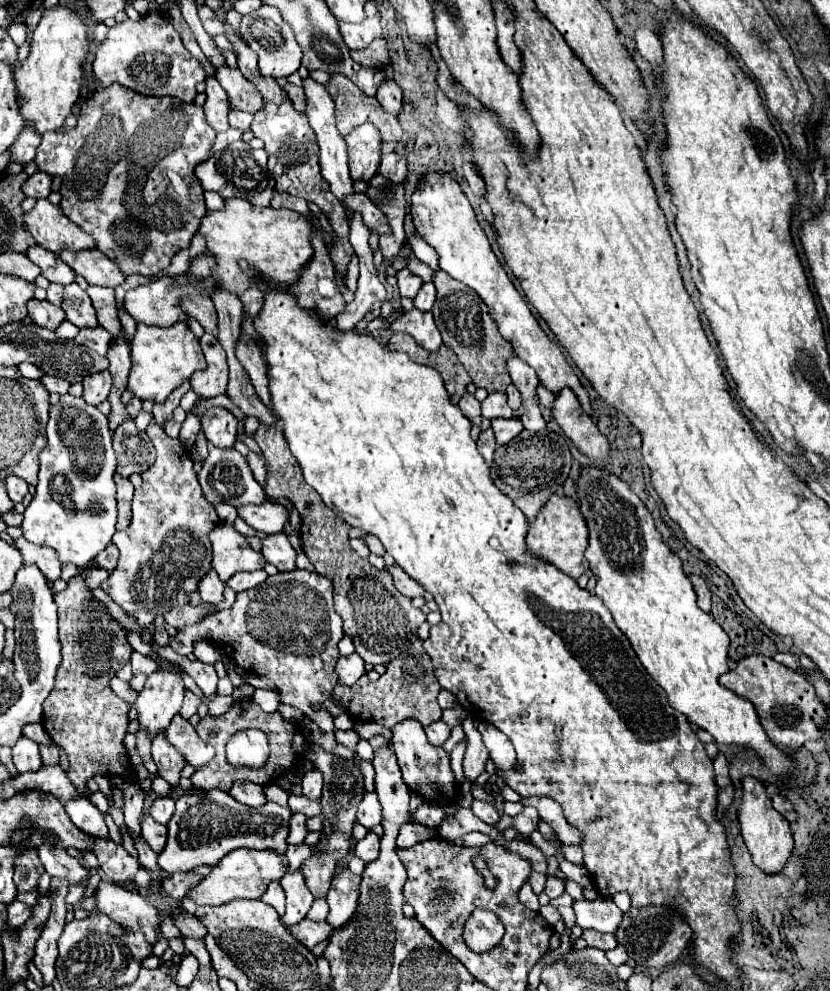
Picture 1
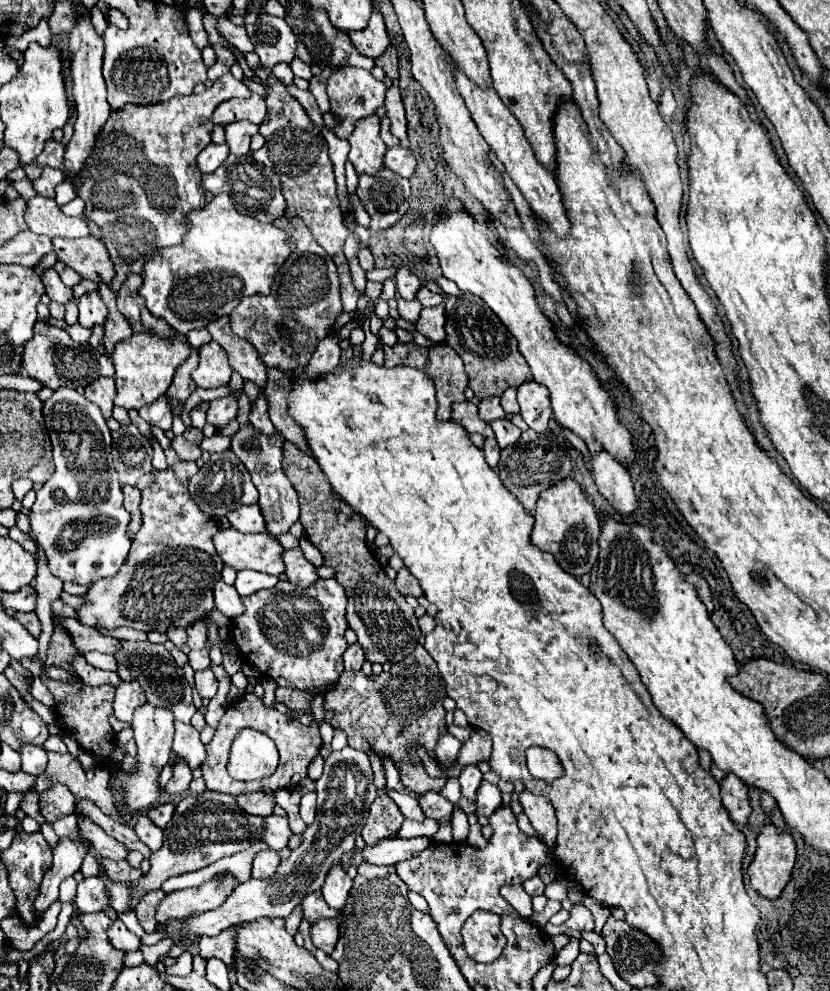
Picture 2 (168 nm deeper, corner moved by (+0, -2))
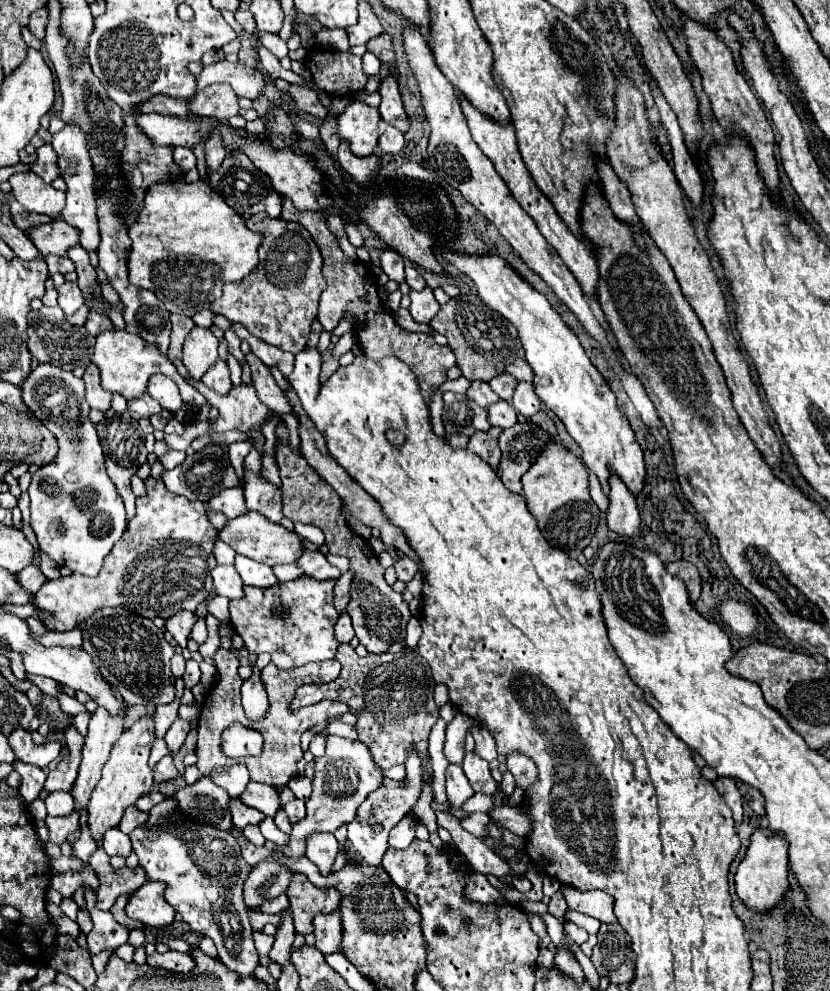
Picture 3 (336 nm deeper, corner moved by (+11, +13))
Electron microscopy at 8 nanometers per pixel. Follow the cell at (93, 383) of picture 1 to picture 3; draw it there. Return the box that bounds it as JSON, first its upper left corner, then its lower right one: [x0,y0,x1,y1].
[82,363,112,411]

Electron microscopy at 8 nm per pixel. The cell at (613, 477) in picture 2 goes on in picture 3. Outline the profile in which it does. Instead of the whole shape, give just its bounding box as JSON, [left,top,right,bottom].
[608,475,640,537]

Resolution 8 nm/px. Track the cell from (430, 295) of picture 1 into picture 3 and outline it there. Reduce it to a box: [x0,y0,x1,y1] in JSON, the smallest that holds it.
[406,261,426,291]

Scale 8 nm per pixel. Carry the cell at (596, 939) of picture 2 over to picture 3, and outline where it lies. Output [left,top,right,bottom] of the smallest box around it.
[564,923,588,945]

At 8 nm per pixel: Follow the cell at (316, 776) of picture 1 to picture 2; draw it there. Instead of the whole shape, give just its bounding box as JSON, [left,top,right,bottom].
[301,792,315,824]

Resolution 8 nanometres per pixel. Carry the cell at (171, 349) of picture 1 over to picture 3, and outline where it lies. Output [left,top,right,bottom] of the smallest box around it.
[92,331,208,407]

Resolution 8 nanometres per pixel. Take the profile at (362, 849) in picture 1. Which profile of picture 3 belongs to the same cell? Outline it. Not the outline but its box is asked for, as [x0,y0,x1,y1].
[390,813,416,849]

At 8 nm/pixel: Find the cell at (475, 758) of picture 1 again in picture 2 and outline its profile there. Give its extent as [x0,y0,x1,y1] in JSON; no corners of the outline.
[459,764,481,800]

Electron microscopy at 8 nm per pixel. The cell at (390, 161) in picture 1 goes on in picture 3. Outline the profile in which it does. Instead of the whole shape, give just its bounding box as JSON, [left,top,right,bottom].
[378,127,404,153]

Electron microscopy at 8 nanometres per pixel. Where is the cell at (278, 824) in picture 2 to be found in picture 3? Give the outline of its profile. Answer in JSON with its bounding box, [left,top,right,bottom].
[228,797,264,829]

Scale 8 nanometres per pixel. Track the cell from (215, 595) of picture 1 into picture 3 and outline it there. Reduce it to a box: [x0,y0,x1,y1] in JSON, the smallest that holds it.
[212,565,244,599]

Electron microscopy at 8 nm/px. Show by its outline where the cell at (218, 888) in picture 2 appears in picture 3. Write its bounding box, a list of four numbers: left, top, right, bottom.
[126,881,174,929]

